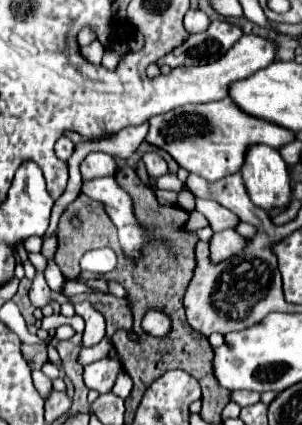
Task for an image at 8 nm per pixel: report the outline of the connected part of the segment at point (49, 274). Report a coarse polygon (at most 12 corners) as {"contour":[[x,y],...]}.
{"contour":[[46,259],[46,283],[56,293],[64,283],[54,259]]}

